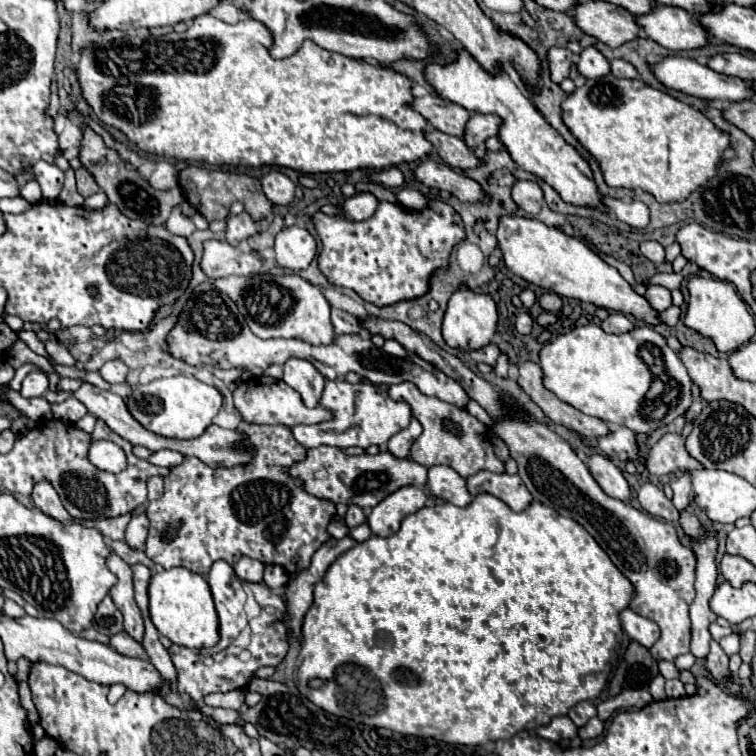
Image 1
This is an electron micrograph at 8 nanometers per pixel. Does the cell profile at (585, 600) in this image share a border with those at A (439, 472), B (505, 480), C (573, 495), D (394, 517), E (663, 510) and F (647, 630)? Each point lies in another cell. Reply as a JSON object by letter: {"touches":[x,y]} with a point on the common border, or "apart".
{"A":{"touches":[455,504]},"B":{"touches":[503,501]},"C":{"touches":[597,544]},"D":{"touches":[400,524]},"E":"apart","F":{"touches":[620,618]}}

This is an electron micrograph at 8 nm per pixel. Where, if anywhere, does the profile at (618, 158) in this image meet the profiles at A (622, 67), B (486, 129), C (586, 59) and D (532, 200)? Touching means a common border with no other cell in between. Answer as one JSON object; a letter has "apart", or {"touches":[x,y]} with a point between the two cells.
{"A":{"touches":[622,78]},"B":"apart","C":{"touches":[599,77]},"D":"apart"}

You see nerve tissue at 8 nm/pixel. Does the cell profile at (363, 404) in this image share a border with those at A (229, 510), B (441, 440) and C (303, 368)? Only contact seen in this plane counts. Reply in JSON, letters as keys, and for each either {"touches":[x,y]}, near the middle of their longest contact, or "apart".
{"A":{"touches":[297,440]},"B":{"touches":[399,400]},"C":{"touches":[321,393]}}

